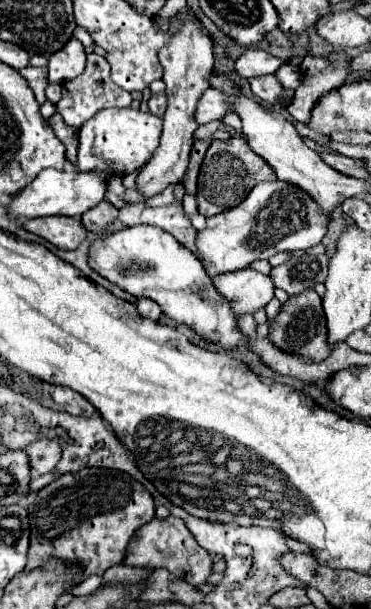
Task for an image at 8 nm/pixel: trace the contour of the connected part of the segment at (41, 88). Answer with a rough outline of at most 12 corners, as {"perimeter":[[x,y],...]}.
{"perimeter":[[26,66],[20,74],[34,90],[38,104],[46,102],[48,68]]}

